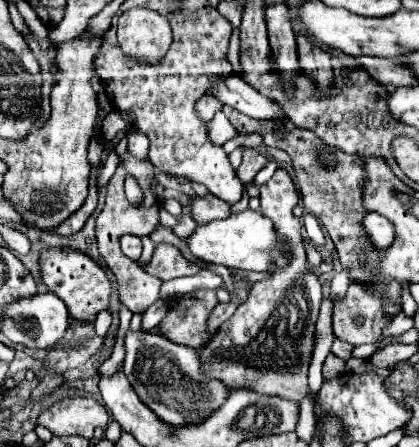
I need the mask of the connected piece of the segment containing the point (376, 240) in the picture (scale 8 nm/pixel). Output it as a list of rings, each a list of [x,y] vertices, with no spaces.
[[[367,213],[363,217],[363,231],[367,233],[367,237],[371,237],[371,243],[377,249],[387,247],[395,237],[395,229],[389,223],[389,219],[385,219],[383,215],[377,215],[377,213]]]

